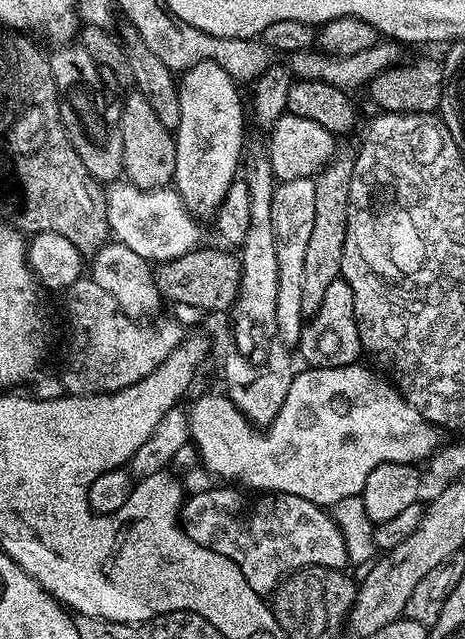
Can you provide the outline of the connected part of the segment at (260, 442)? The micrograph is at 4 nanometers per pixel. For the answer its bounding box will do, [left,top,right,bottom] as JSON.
[188,365,442,509]

